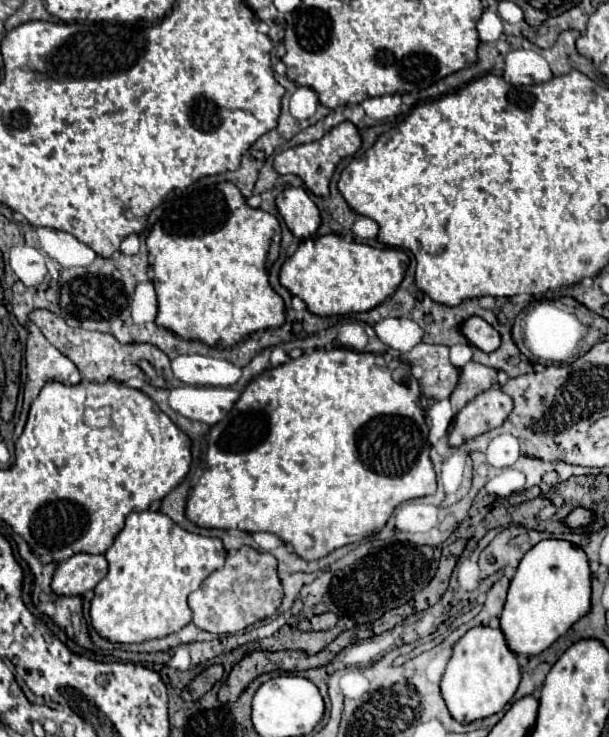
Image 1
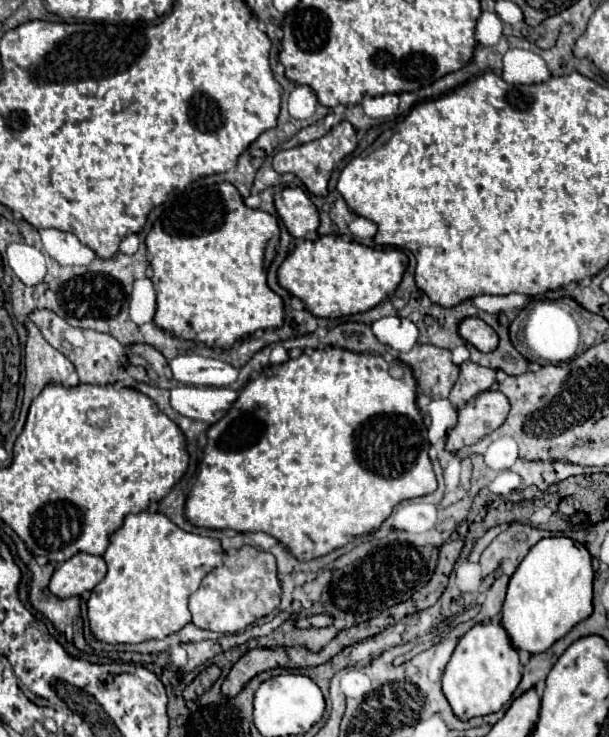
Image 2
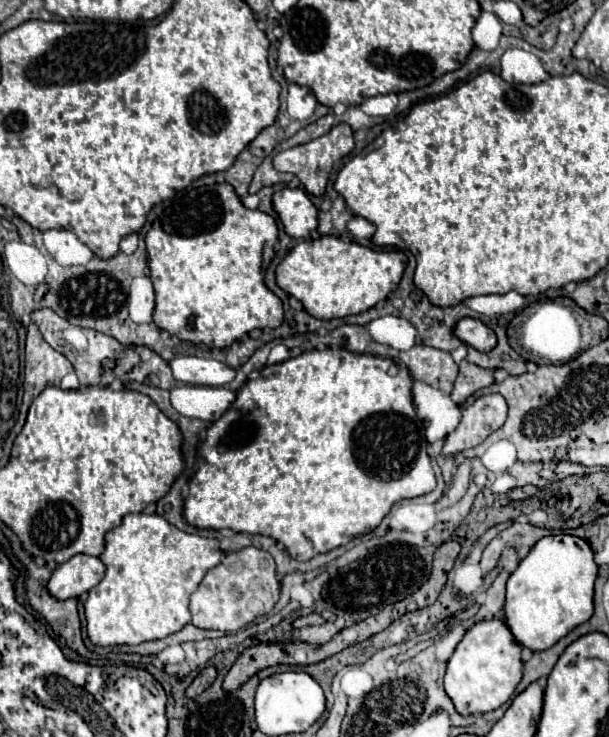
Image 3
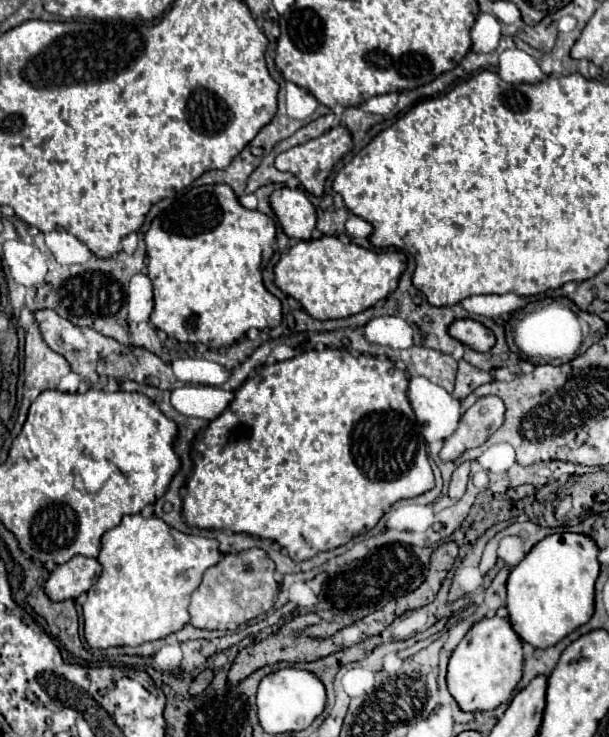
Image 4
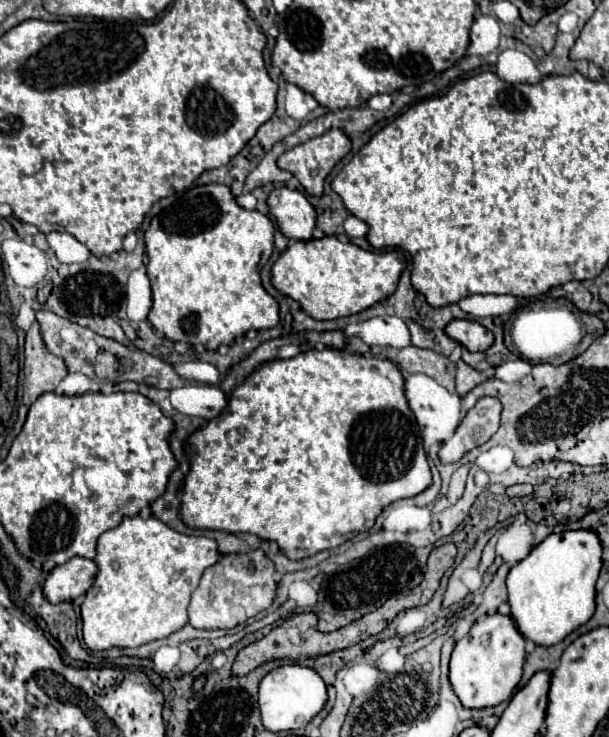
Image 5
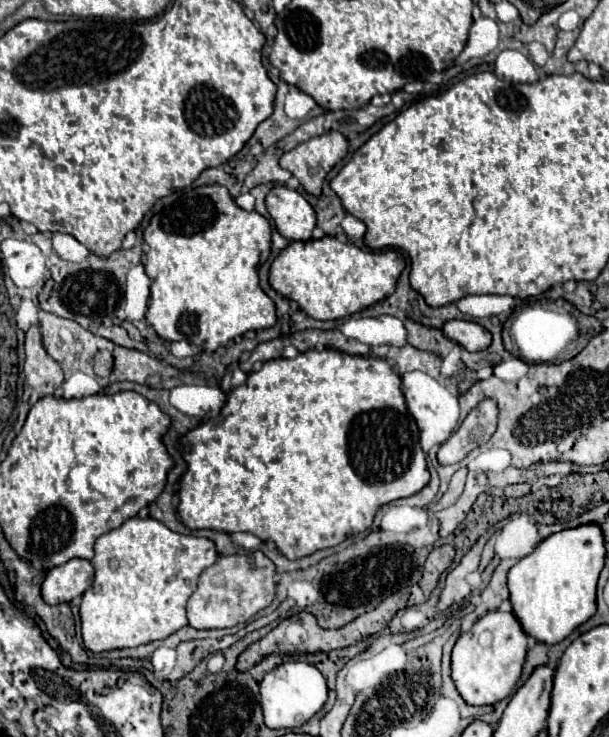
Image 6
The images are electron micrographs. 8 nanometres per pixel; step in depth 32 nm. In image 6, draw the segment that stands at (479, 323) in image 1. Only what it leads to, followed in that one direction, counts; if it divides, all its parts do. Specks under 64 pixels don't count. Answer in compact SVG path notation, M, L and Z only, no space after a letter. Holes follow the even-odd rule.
M450 320L442 330L446 338L464 346L468 352L480 352L492 344L492 334L472 320Z

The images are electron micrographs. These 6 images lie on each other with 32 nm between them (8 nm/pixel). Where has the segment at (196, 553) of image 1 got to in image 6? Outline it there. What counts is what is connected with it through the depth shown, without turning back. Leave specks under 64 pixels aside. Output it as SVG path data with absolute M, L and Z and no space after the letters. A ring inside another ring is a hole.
M128 518L120 528L102 534L94 546L94 584L80 604L82 640L90 652L134 648L164 640L188 624L186 604L202 570L218 560L212 540L172 532L154 518Z

